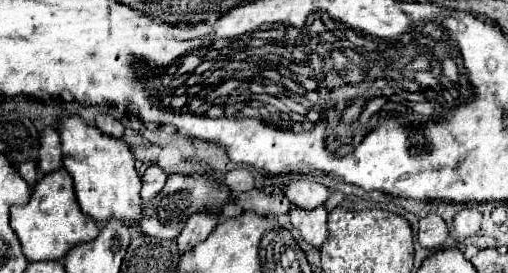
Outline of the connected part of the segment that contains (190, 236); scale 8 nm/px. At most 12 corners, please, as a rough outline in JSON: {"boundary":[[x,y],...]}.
{"boundary":[[195,213],[177,237],[179,253],[205,241],[219,217]]}

